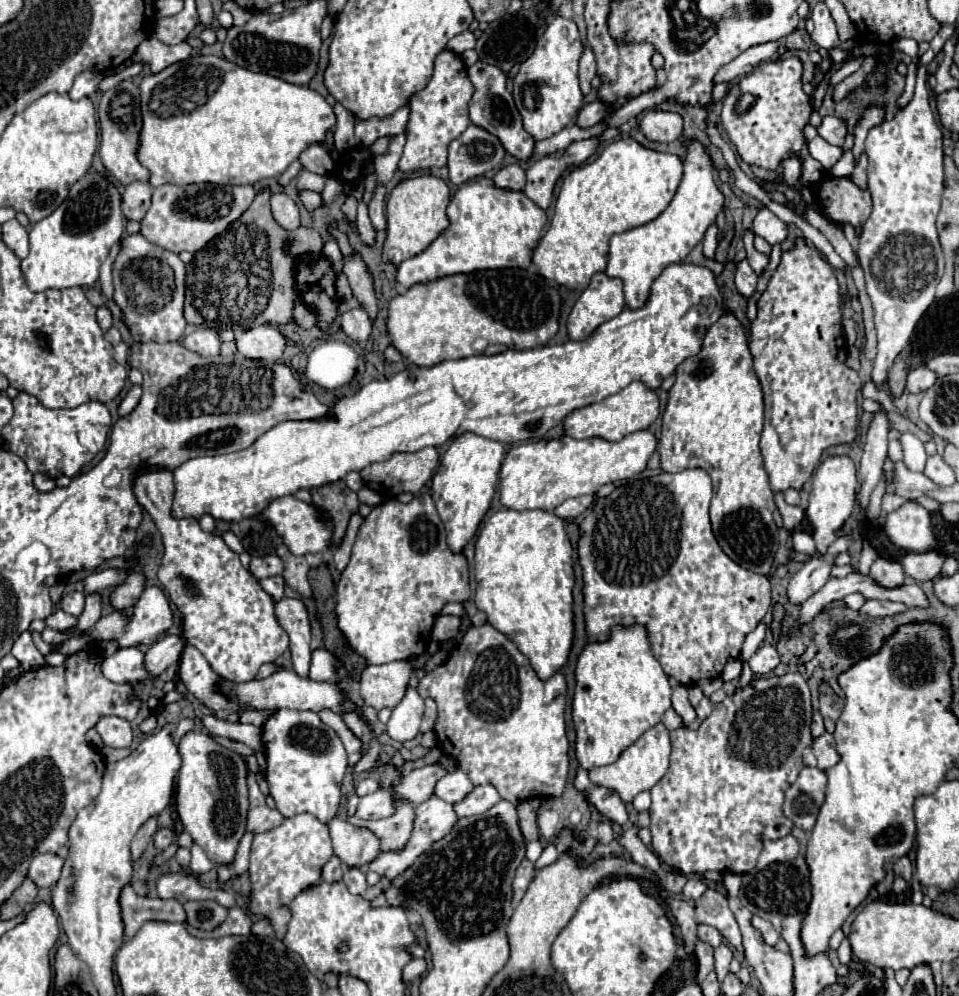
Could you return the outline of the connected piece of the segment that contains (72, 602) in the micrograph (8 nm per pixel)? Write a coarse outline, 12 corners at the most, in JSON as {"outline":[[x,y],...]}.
{"outline":[[83,592],[65,594],[61,610],[79,616],[85,606]]}

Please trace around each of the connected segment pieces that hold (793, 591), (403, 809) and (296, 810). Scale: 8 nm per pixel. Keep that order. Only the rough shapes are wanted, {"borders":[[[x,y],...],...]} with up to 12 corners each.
{"borders":[[[849,536],[835,540],[821,558],[789,580],[789,602],[803,604],[829,580],[835,554],[847,552]],[[397,800],[391,818],[359,820],[383,838],[383,852],[401,850],[411,836],[413,806]],[[315,712],[265,722],[267,784],[285,818],[327,824],[347,754]]]}

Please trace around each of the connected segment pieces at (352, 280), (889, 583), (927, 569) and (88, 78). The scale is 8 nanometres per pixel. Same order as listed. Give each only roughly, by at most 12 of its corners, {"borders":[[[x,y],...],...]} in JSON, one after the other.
{"borders":[[[359,254],[343,260],[353,296],[371,320],[377,316],[371,272]],[[877,558],[869,576],[883,588],[905,580],[901,564]],[[907,554],[905,574],[915,582],[935,580],[941,554]],[[81,72],[69,90],[71,100],[91,96],[103,74]]]}

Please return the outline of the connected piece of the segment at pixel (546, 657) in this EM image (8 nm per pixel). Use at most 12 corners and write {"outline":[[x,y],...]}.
{"outline":[[499,510],[475,606],[545,682],[573,642],[573,548],[545,510]]}

